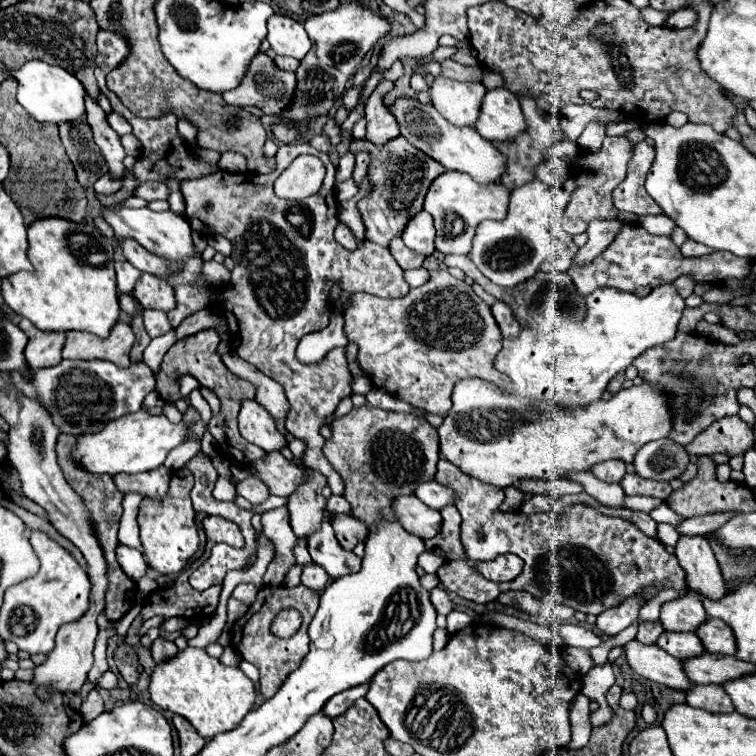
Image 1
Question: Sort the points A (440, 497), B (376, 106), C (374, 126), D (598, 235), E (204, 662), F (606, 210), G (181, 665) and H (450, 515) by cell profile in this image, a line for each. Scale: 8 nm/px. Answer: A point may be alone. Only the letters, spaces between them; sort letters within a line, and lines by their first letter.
A
B C
D
E G
F
H

